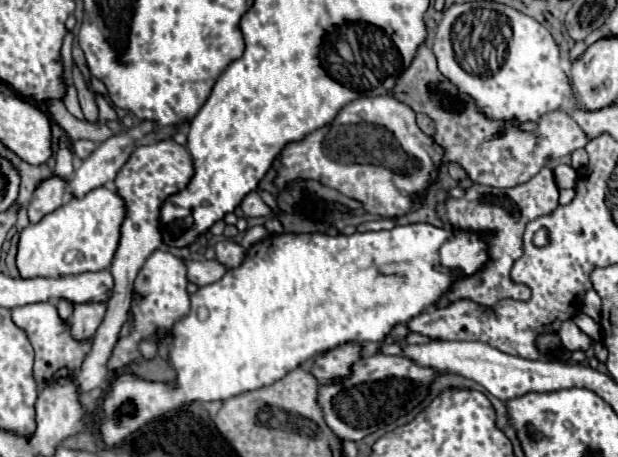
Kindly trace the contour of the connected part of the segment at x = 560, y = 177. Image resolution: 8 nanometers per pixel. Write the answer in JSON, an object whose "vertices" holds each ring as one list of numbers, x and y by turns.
{"vertices":[[557,165,555,167,555,183,559,189,575,187,575,179,577,179,577,173,571,165]]}

